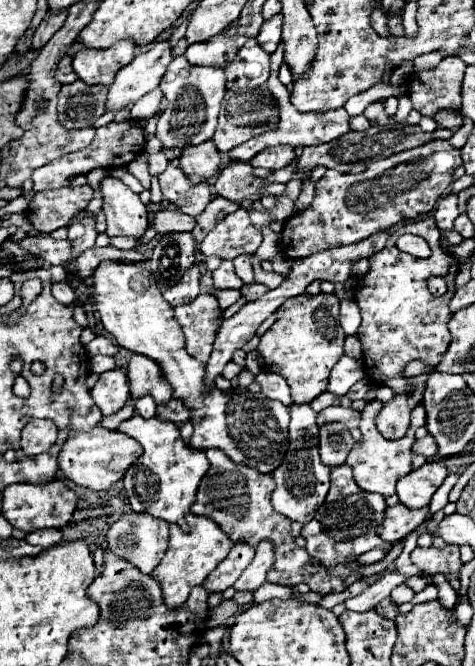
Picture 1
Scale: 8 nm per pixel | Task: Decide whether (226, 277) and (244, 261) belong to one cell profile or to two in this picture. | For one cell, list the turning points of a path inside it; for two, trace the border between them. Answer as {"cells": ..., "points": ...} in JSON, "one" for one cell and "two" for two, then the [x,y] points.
{"cells":"two","points":[[233,261],[236,274],[242,279],[242,282],[244,282],[245,285]]}

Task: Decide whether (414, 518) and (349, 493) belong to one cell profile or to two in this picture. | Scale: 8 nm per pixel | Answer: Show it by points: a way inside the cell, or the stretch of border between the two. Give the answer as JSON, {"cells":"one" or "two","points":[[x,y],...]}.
{"cells":"two","points":[[387,507],[384,512],[383,522],[378,526],[376,534],[384,542],[392,545]]}

